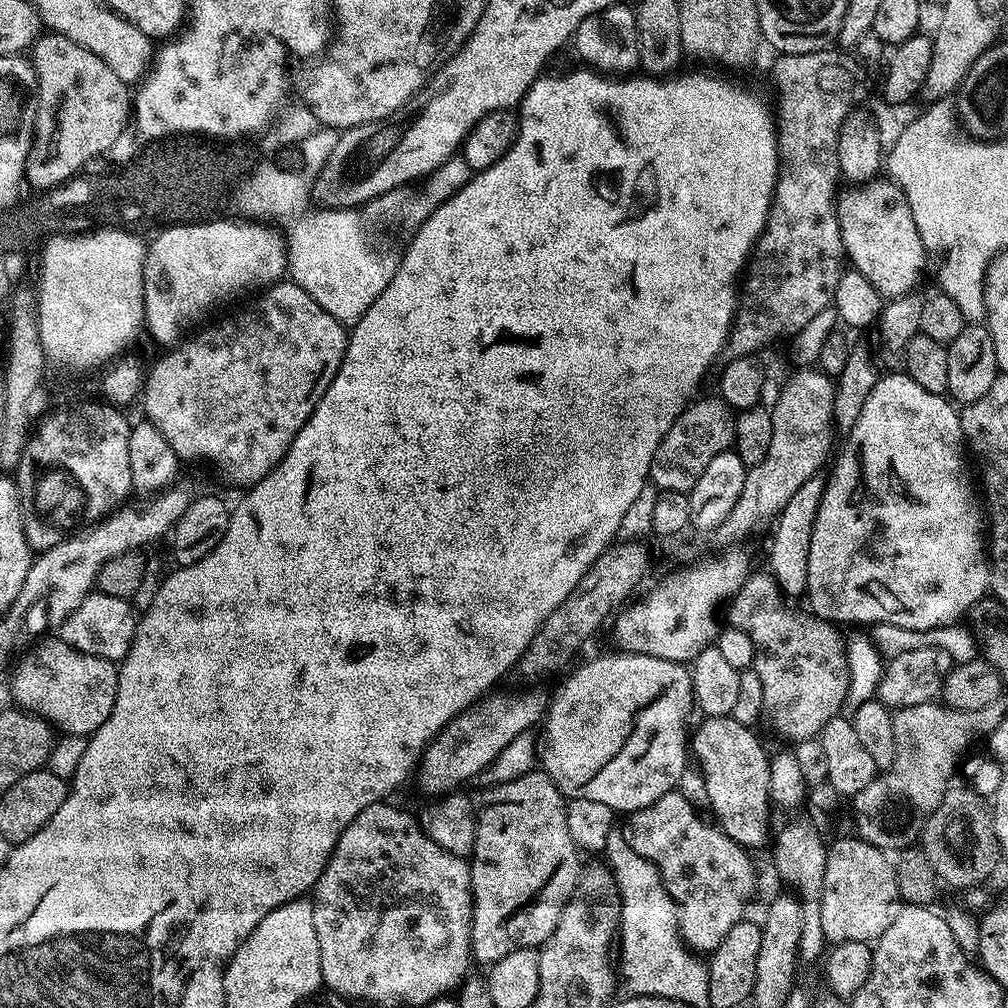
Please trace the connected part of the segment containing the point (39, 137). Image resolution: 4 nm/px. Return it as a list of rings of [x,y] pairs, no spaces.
[[[37,36],[30,49],[30,63],[36,71],[36,111],[34,139],[28,152],[25,175],[29,185],[32,183],[36,188],[44,188],[40,190],[51,190],[73,179],[83,164],[90,163],[95,156],[104,156],[114,146],[118,136],[129,127],[134,100],[129,85],[124,84],[122,78],[118,78],[102,58],[98,58],[98,54],[90,54],[86,46],[78,46],[78,42],[70,42],[70,38],[65,36]]]

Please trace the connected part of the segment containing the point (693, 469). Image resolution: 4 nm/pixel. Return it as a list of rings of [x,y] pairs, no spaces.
[[[693,399],[684,413],[674,422],[674,426],[670,426],[658,450],[654,450],[651,483],[662,492],[666,490],[691,492],[698,478],[702,478],[702,470],[710,466],[710,461],[733,447],[736,415],[732,407],[722,399]]]

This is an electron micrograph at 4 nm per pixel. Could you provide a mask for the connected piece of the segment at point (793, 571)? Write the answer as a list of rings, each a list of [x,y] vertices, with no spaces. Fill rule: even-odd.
[[[823,475],[811,476],[801,488],[794,490],[790,502],[786,502],[786,506],[774,520],[776,529],[772,532],[772,545],[768,548],[767,567],[785,595],[790,598],[803,597],[808,586],[806,574],[810,534],[814,526],[814,518],[818,514],[818,506],[822,502],[825,483]]]

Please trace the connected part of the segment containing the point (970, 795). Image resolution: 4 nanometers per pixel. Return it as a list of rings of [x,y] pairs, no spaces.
[[[968,786],[948,789],[924,824],[922,847],[937,881],[945,880],[952,888],[972,888],[990,879],[996,863],[1002,860],[989,805],[985,797]]]

